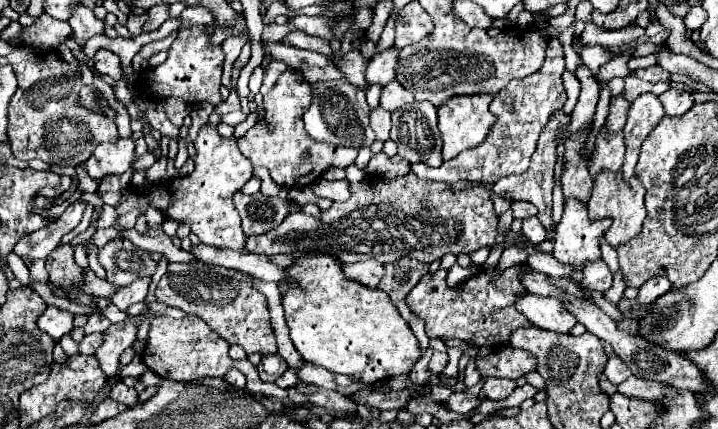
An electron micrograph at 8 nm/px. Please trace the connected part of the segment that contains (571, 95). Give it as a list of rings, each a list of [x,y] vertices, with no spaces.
[[[567,70],[564,72],[562,79],[567,93],[567,101],[563,106],[563,111],[566,114],[571,114],[577,103],[581,85],[575,75]]]

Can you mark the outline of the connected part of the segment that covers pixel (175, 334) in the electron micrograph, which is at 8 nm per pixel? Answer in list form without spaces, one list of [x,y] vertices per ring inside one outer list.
[[[185,315],[183,319],[173,319],[173,317],[151,317],[151,327],[149,327],[149,339],[147,347],[143,349],[141,357],[143,363],[155,371],[157,375],[173,381],[195,381],[201,377],[223,377],[229,369],[239,369],[247,377],[247,389],[251,393],[263,393],[271,397],[287,397],[287,391],[281,387],[275,387],[275,383],[263,383],[257,375],[257,367],[249,361],[233,361],[229,355],[229,343],[219,337],[203,319],[195,315]]]

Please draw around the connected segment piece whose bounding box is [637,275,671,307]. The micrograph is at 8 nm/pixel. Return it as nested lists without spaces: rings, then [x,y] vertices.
[[[655,275],[655,277],[651,277],[649,281],[645,281],[641,285],[641,291],[639,291],[637,301],[641,305],[647,305],[649,307],[657,297],[661,297],[663,293],[667,293],[669,289],[671,289],[671,281],[665,275]]]

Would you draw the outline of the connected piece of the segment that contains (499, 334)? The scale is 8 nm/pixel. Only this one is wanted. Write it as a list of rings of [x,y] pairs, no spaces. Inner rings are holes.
[[[515,267],[503,271],[503,275],[497,281],[491,281],[491,273],[481,271],[453,289],[447,287],[445,279],[445,269],[427,273],[405,297],[405,303],[409,305],[411,313],[415,317],[419,315],[419,319],[425,321],[425,331],[429,339],[437,337],[441,341],[447,341],[457,337],[473,347],[499,347],[507,345],[509,333],[515,327],[529,323],[515,309],[515,295],[519,291],[525,291],[525,287],[519,283],[519,273],[515,271]]]

